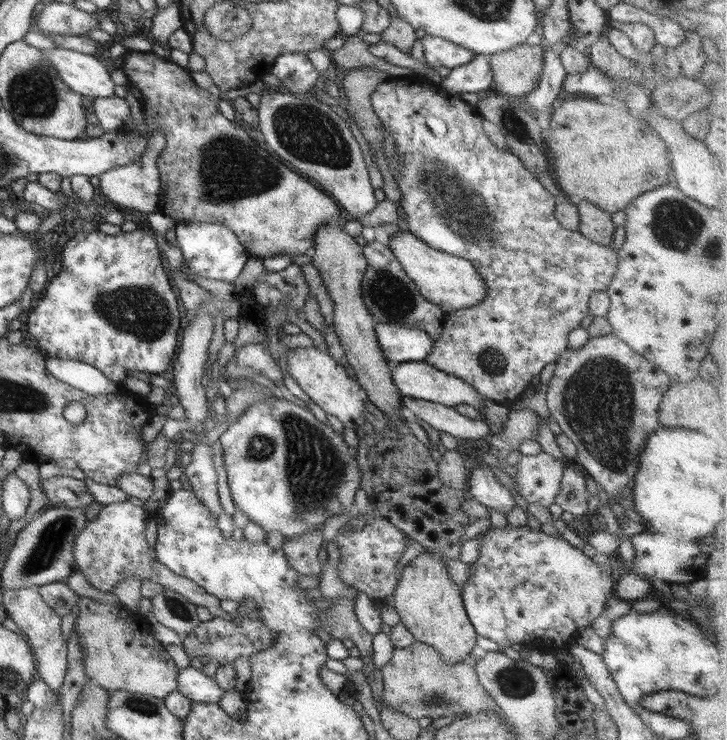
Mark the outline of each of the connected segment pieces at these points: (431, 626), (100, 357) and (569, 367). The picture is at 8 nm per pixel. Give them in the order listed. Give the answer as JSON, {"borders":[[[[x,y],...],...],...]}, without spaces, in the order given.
{"borders":[[[[424,548],[420,556],[404,566],[392,600],[400,615],[400,624],[414,634],[416,641],[434,647],[446,663],[460,662],[477,650],[478,635],[464,610],[462,589],[452,582],[445,562],[432,551]]],[[[96,228],[92,232],[76,233],[62,250],[62,270],[28,310],[28,334],[46,356],[86,362],[120,384],[121,389],[128,370],[162,374],[178,348],[180,310],[178,296],[162,266],[160,251],[152,228],[121,231],[117,236]]],[[[614,333],[591,336],[582,347],[567,348],[555,364],[554,375],[544,390],[550,416],[576,445],[577,454],[573,464],[580,465],[583,472],[587,472],[598,482],[602,490],[609,495],[610,501],[618,502],[622,494],[633,487],[634,474],[638,472],[638,456],[644,450],[646,438],[660,426],[658,406],[673,383],[670,375],[634,352],[630,345]]]]}

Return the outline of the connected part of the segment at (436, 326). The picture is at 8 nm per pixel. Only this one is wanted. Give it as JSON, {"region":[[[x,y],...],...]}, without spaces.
{"region":[[[376,240],[368,242],[362,248],[364,257],[368,259],[368,268],[362,278],[362,299],[376,322],[391,322],[410,327],[418,327],[436,343],[442,333],[443,320],[446,313],[438,305],[426,301],[417,290],[416,283],[404,272],[400,261],[396,259],[392,249]]]}

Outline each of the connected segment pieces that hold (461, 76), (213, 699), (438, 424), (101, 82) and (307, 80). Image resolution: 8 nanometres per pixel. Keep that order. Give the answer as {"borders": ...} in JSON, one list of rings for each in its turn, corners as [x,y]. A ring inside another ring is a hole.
{"borders":[[[[476,55],[474,61],[469,64],[453,68],[450,75],[441,81],[443,86],[456,86],[458,92],[472,92],[478,93],[487,90],[493,85],[493,71],[490,68],[489,60],[484,55]]],[[[189,665],[186,668],[178,668],[178,692],[194,702],[206,702],[214,704],[220,701],[226,690],[222,688],[214,678],[204,674],[200,667]]],[[[402,395],[402,406],[411,410],[415,416],[425,420],[439,432],[447,432],[459,441],[474,441],[485,438],[496,429],[480,415],[472,420],[460,414],[454,407],[438,404],[430,400]]],[[[56,48],[42,50],[45,58],[56,67],[60,79],[73,91],[94,99],[113,98],[116,84],[108,68],[93,55]]],[[[288,52],[275,59],[270,73],[280,79],[290,94],[312,94],[321,73],[306,53]]]]}

